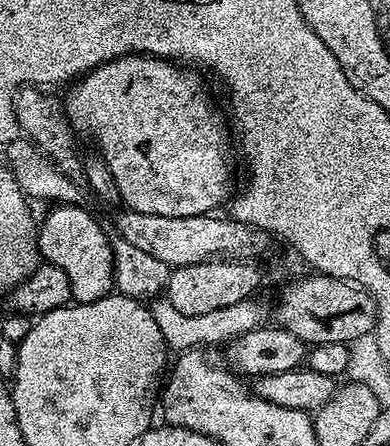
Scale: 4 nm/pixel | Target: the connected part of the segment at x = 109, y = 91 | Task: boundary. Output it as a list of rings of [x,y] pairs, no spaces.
[[[129,53],[127,57],[117,57],[115,61],[106,61],[103,65],[98,65],[95,69],[91,69],[90,72],[82,74],[81,77],[77,78],[69,86],[70,94],[67,95],[66,101],[64,99],[64,110],[65,115],[69,120],[69,123],[79,134],[82,133],[95,133],[98,136],[98,145],[102,150],[100,150],[100,156],[103,161],[105,161],[106,166],[110,168],[110,174],[114,176],[114,183],[118,186],[118,192],[120,194],[121,200],[126,200],[125,204],[137,211],[137,213],[147,213],[148,215],[168,215],[169,217],[183,217],[184,215],[210,215],[215,212],[214,209],[217,207],[218,204],[221,203],[222,200],[225,202],[227,200],[226,192],[230,189],[230,165],[226,162],[226,129],[228,133],[228,121],[227,118],[224,116],[222,118],[222,113],[220,110],[214,106],[214,101],[210,98],[210,93],[206,90],[206,85],[202,82],[203,74],[201,72],[195,71],[193,68],[190,67],[183,67],[181,64],[167,61],[165,57],[147,57],[141,53]]]

